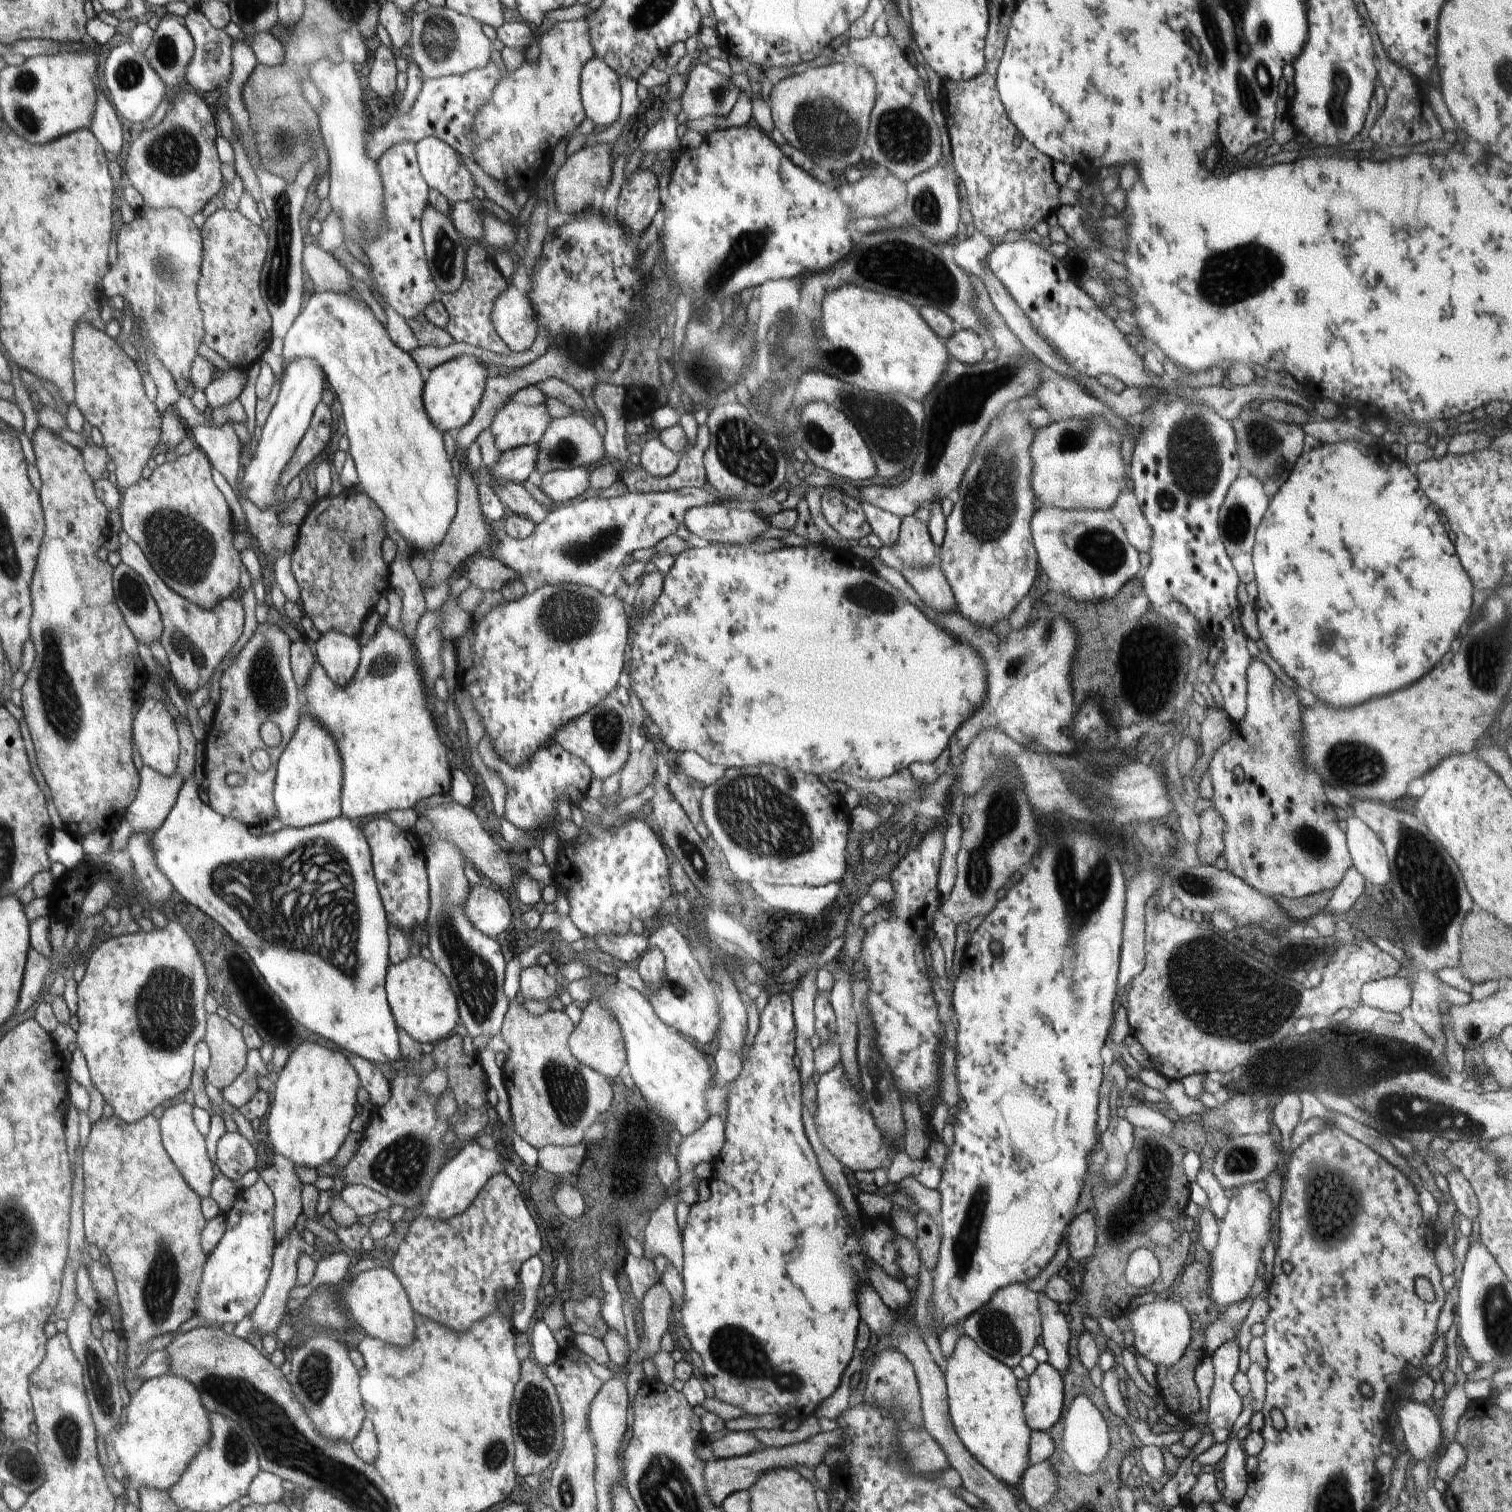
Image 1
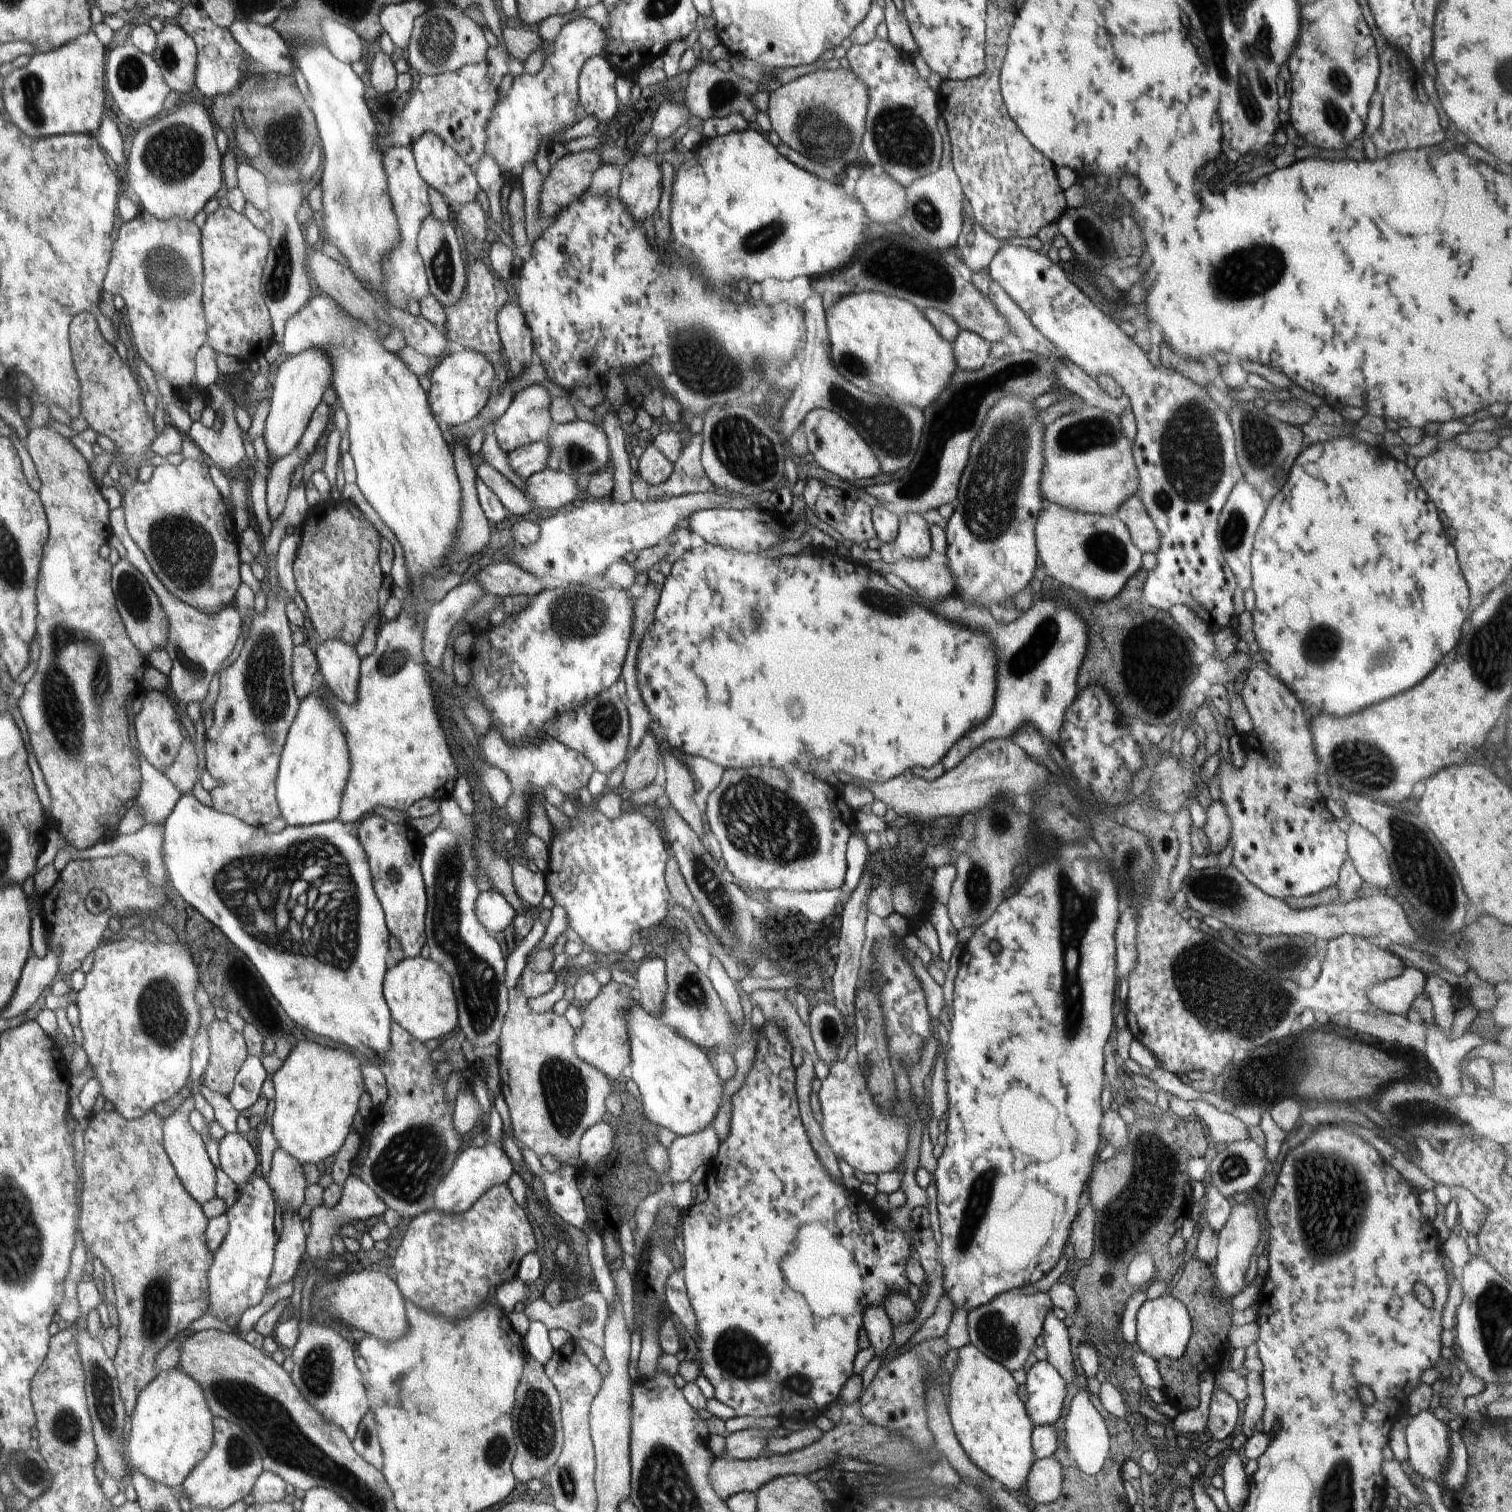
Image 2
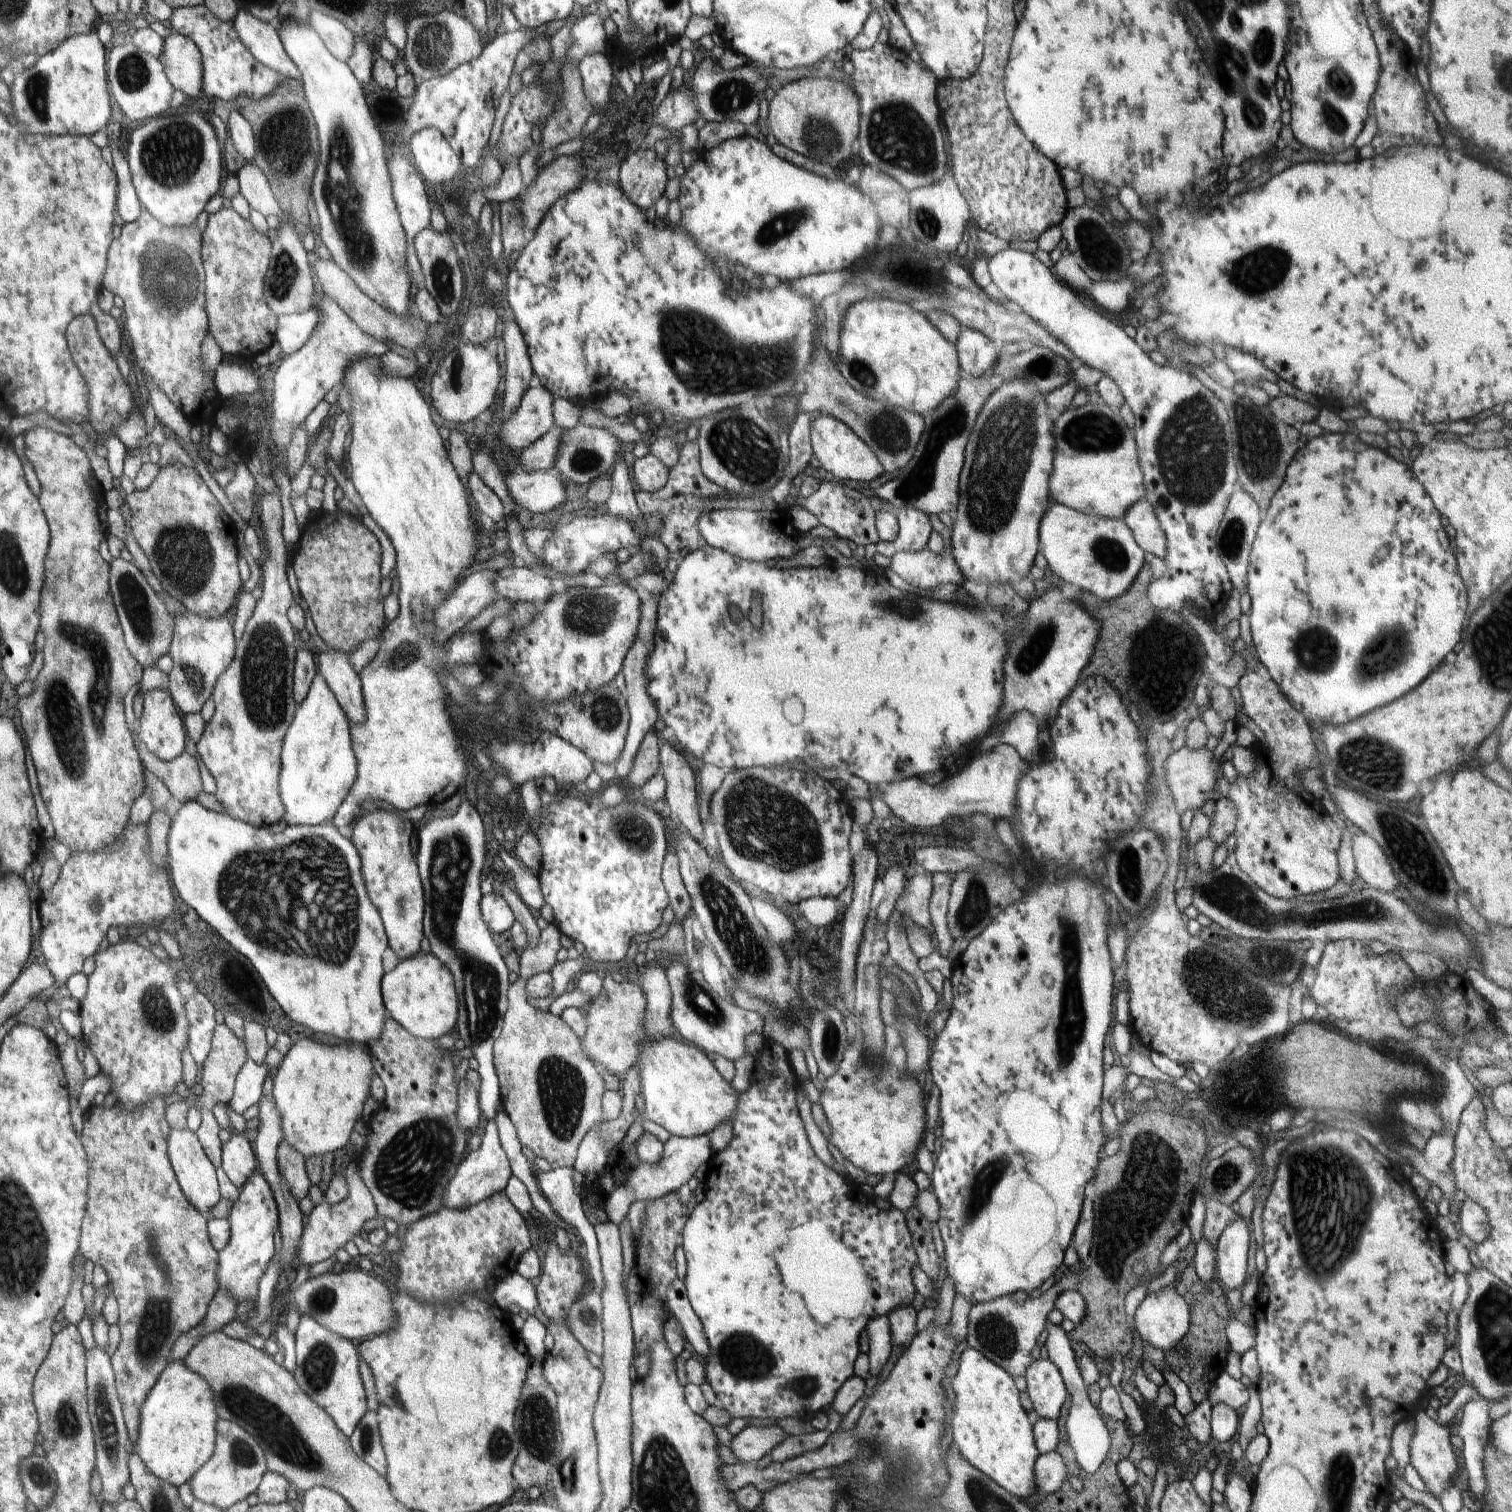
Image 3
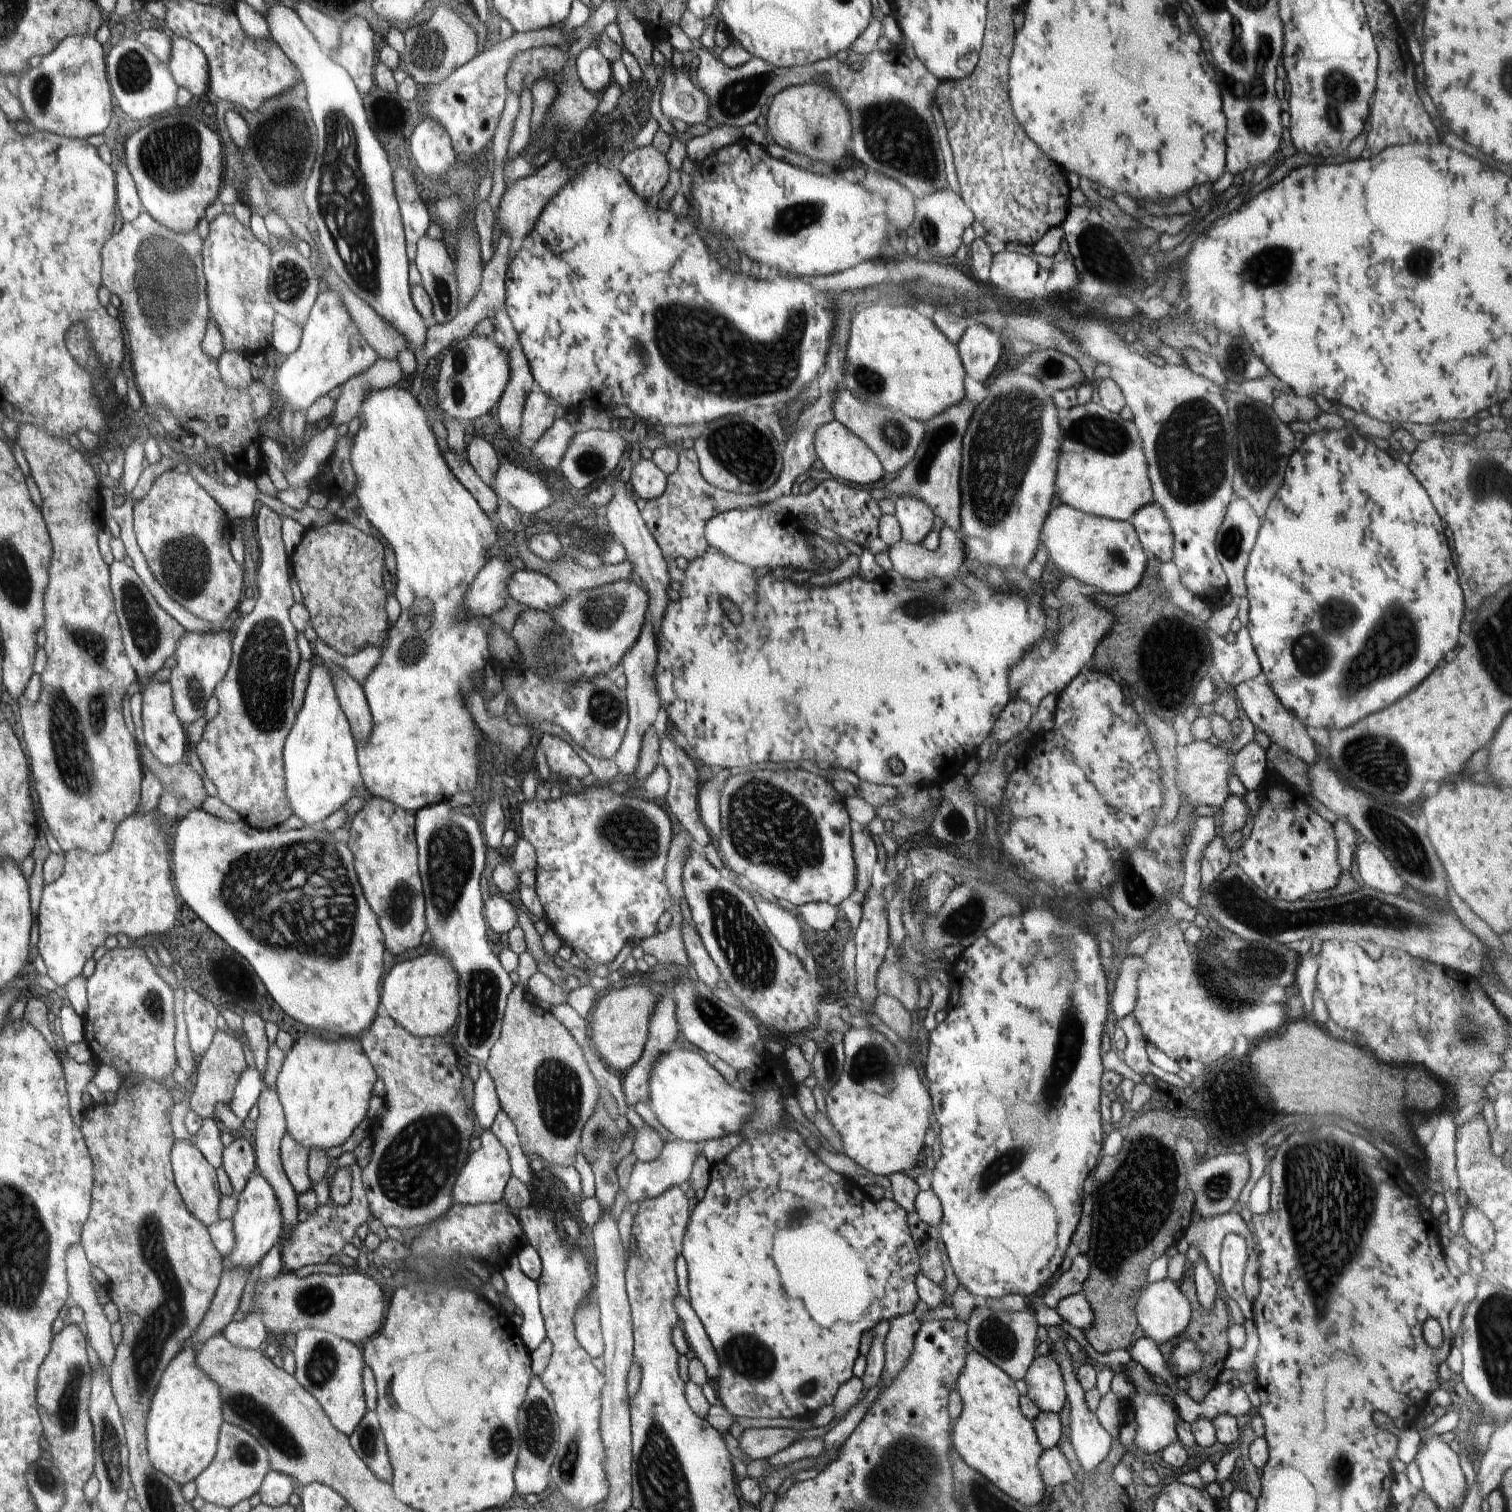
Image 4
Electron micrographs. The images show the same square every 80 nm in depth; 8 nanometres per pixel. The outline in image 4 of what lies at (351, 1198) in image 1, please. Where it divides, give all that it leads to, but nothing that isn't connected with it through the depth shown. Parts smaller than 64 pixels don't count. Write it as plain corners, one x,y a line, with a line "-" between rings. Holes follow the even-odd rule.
355,1164
349,1169
353,1177
352,1200
346,1206
336,1204
330,1206
329,1203
318,1206
314,1212
309,1214
305,1222
299,1222
291,1230
288,1240
280,1245
281,1262
284,1262
284,1266
290,1272
294,1273
299,1268
308,1265
325,1265
330,1262
334,1256
342,1253
342,1248
350,1242
358,1227
370,1220
371,1210
364,1192
361,1168

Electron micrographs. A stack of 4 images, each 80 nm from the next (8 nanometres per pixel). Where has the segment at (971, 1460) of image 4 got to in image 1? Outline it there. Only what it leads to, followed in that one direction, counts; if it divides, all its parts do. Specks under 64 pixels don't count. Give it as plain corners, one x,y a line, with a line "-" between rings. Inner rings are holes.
962,1334
958,1339
954,1352
947,1358
947,1362
944,1381
947,1384
949,1415
959,1439
966,1450
996,1478
1008,1486
1018,1484
1029,1467
1029,1442
1032,1430
1024,1416
1023,1398
1018,1392
1018,1380
1012,1369
980,1350
976,1342
966,1334

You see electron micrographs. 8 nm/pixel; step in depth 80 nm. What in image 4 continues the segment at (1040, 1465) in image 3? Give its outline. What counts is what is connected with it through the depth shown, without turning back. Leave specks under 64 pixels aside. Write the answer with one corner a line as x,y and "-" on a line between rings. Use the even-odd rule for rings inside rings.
1057,1446
1046,1449
1042,1453
1038,1461
1038,1468
1046,1487
1052,1486
1052,1488
1056,1488
1065,1485
1072,1482
1075,1477
1066,1457

